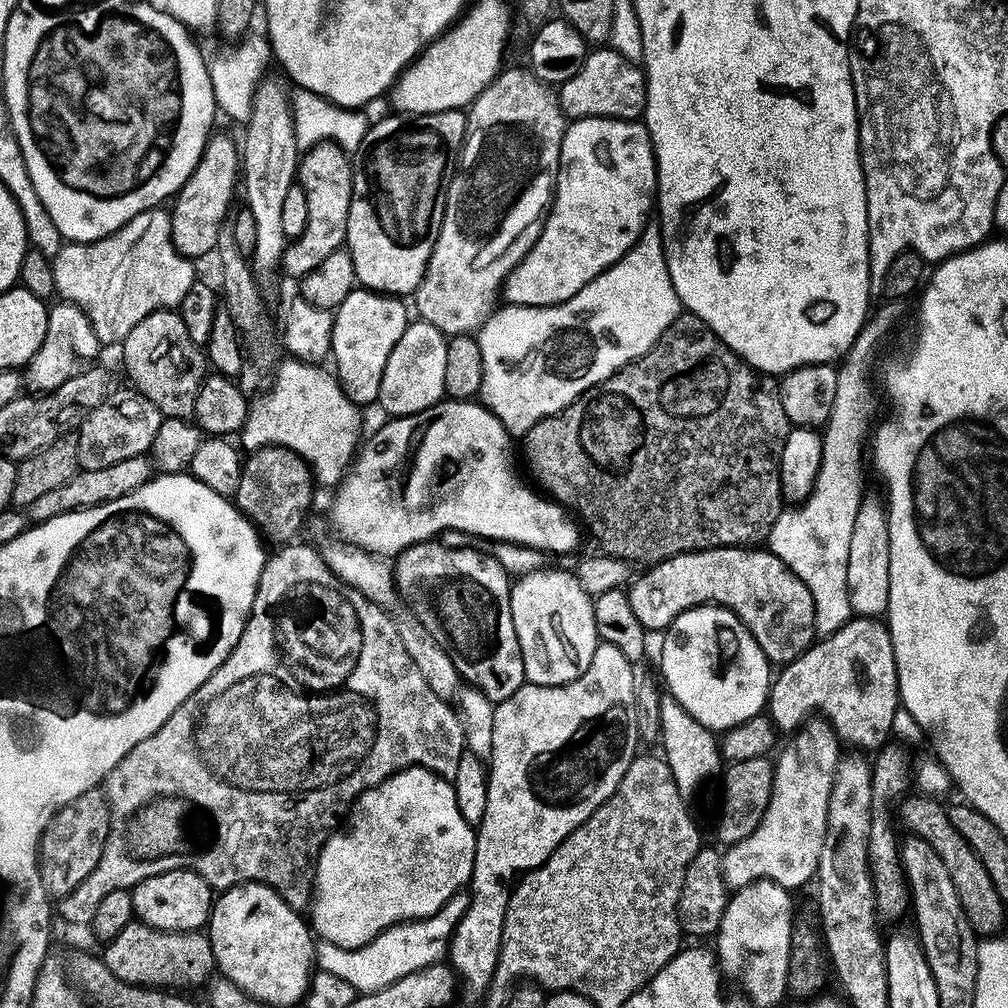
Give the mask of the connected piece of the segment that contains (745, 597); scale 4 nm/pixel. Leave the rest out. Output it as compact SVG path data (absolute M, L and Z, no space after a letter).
M763 547L707 548L698 552L683 552L678 556L671 556L658 564L651 565L647 570L641 572L644 573L633 582L632 588L630 584L627 594L634 615L638 617L638 622L642 622L642 626L649 633L656 631L659 633L661 630L668 629L674 622L674 618L678 618L678 614L682 614L686 610L703 604L721 604L724 608L730 609L750 630L754 642L758 642L769 665L783 666L790 663L791 660L796 660L807 648L812 647L817 639L814 626L816 617L814 598L810 594L806 582L802 582L802 578L798 578L798 574L794 574L794 570L790 570L790 566L786 566L786 562L782 562L782 558L778 558L773 552L769 552Z

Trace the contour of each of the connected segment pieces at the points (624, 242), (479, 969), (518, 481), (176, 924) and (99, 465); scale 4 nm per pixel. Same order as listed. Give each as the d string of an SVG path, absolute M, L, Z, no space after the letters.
M591 116L571 121L564 130L560 173L544 229L524 260L505 278L505 301L545 308L574 298L582 286L636 245L656 203L656 151L640 120Z
M603 642L597 643L589 662L578 678L562 686L538 686L525 682L510 698L494 710L494 742L487 765L488 797L486 814L475 829L476 849L474 870L470 881L470 899L466 914L452 932L446 953L450 967L462 981L462 988L476 998L488 991L488 983L498 962L502 942L502 922L506 922L506 906L510 902L518 874L542 866L550 854L602 802L618 790L622 774L638 754L640 739L635 724L634 664L617 650Z
M445 398L432 408L422 410L418 414L409 416L397 416L387 421L372 437L367 437L366 443L359 449L350 471L341 479L335 489L336 501L332 504L332 524L336 527L335 535L339 539L354 547L364 548L376 557L395 558L411 544L422 544L425 540L439 537L439 532L449 528L452 532L469 532L472 536L481 536L484 540L491 542L503 542L505 544L517 544L525 548L537 548L540 552L572 552L580 544L580 532L577 521L565 509L547 495L539 491L531 492L526 481L520 477L516 469L516 460L512 457L513 437L502 426L502 422L483 403L472 400L453 400Z
M188 868L154 874L137 884L131 889L131 893L137 917L143 924L149 924L151 928L171 932L198 932L212 917L214 890L198 873Z
M113 391L80 423L74 439L81 469L102 470L114 466L114 462L126 462L126 458L145 455L151 449L162 419L160 412L141 392L127 391Z

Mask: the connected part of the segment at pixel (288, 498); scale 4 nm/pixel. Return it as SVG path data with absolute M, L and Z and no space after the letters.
M267 444L265 448L255 449L249 456L252 457L244 460L242 482L238 482L238 490L234 497L236 507L256 525L257 529L263 530L266 536L268 531L267 539L269 541L272 539L276 546L293 543L299 537L296 535L304 524L304 511L312 504L314 477L308 461L288 448L277 448L275 444Z

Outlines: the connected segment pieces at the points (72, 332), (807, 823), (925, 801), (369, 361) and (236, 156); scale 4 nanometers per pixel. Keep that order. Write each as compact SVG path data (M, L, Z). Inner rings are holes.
M69 300L53 303L48 309L46 318L46 338L42 338L42 346L38 346L38 354L34 354L34 358L26 366L27 387L29 384L33 388L29 389L36 394L52 392L55 388L60 388L62 382L93 367L97 363L96 355L100 351L102 345L98 334L94 334L94 326L88 315Z
M816 719L805 720L791 737L792 744L779 749L780 757L774 760L772 798L758 830L742 842L727 845L722 863L729 889L745 888L756 880L773 880L786 889L797 890L817 875L842 741L827 719Z
M923 794L915 795L905 795L899 801L900 816L904 819L905 826L909 828L907 831L930 842L930 846L938 850L942 862L946 862L946 870L949 871L950 878L954 878L954 890L958 890L958 898L962 898L962 906L972 923L972 929L984 938L997 935L1003 929L1000 927L1004 924L1006 902L994 888L994 882L990 880L990 874L982 858L978 858L968 839L954 826L954 822L950 822L948 808L940 805L939 799Z
M357 286L334 309L330 360L336 363L334 375L340 381L341 390L357 406L375 405L379 401L382 374L390 359L390 350L394 350L410 323L404 303L403 299Z
M209 135L206 146L202 150L202 158L198 166L190 174L190 178L184 183L179 192L176 193L170 204L170 215L172 218L172 244L183 256L197 258L215 253L218 234L226 227L226 221L229 219L230 211L228 207L232 204L232 195L237 195L238 181L242 176L242 152L228 136Z

